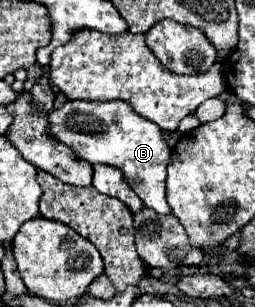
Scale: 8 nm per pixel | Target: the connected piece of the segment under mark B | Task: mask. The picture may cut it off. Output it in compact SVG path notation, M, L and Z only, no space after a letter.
M65 102L49 114L51 134L67 144L79 158L91 164L115 166L129 180L129 186L141 202L159 214L169 214L171 208L165 198L167 166L171 162L171 148L165 142L165 132L133 112L125 102Z

